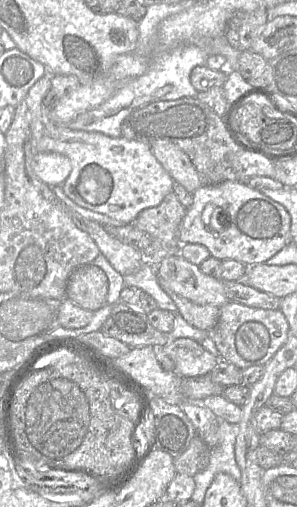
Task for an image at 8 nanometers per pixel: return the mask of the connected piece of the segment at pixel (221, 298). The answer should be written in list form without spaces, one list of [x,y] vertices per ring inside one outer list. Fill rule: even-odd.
[[[174,254],[164,258],[158,266],[158,276],[162,277],[170,288],[178,295],[199,305],[222,307],[229,302],[220,278],[204,274],[198,265],[186,260],[181,254]]]

